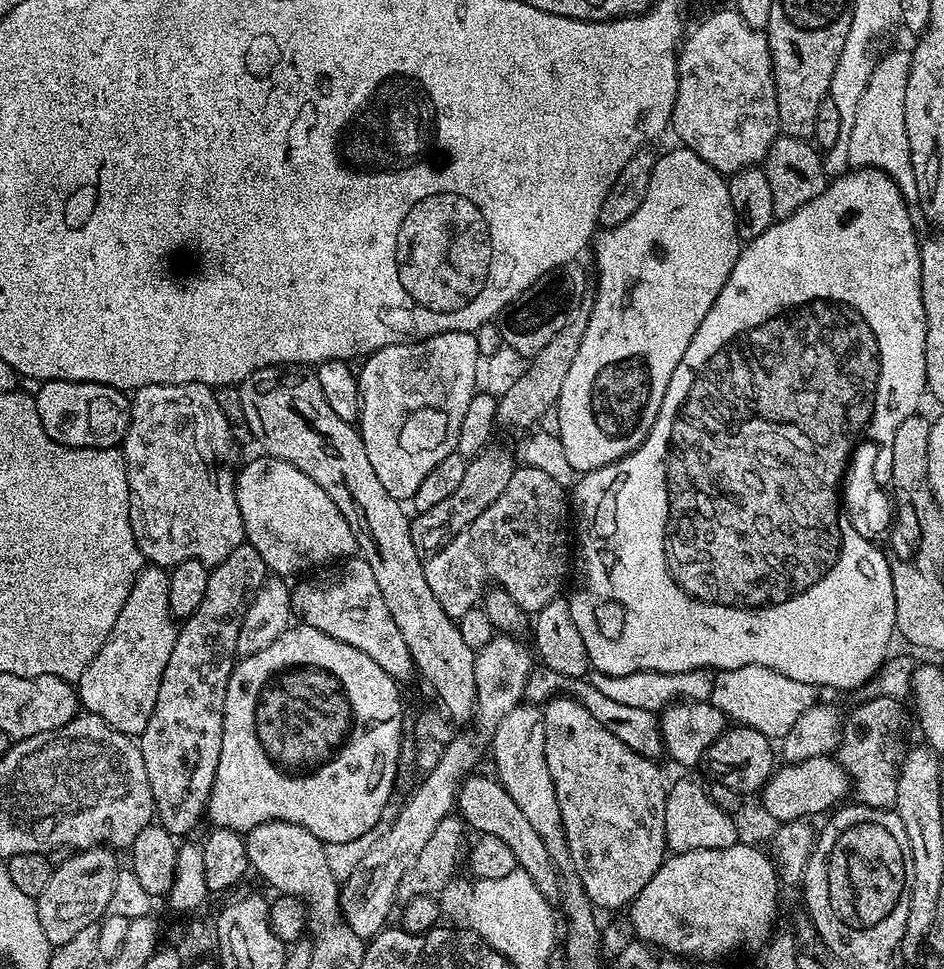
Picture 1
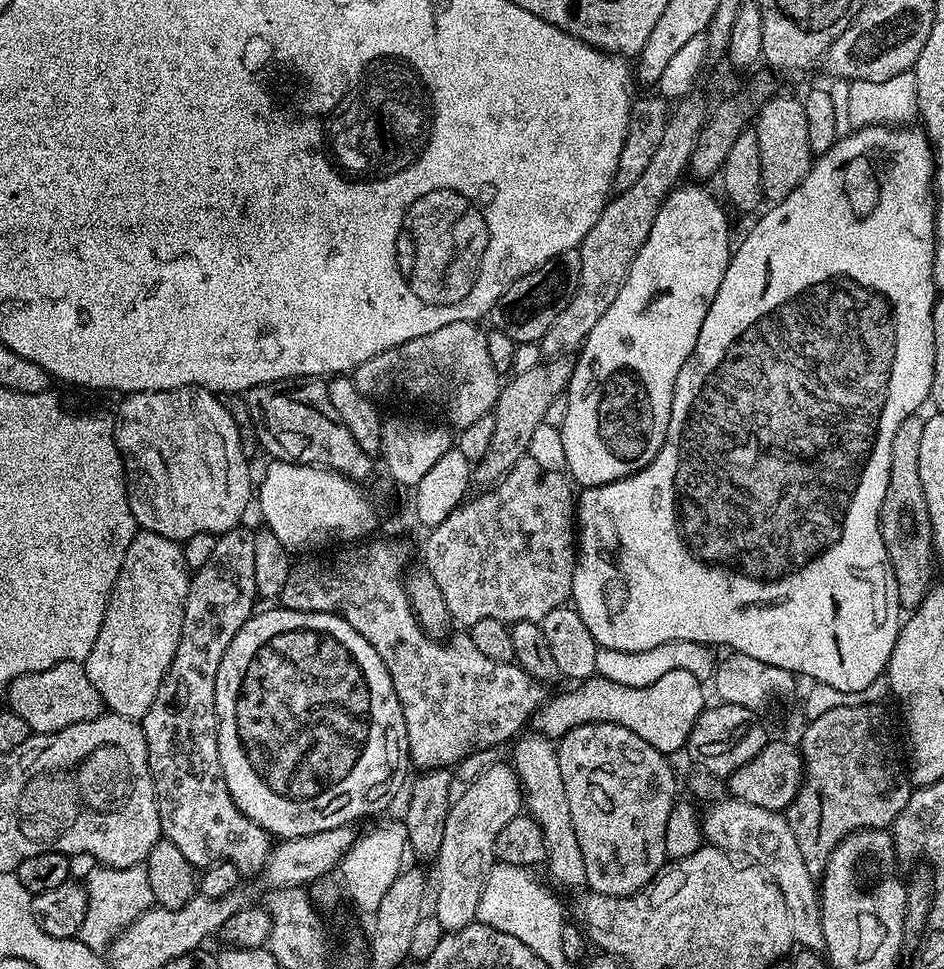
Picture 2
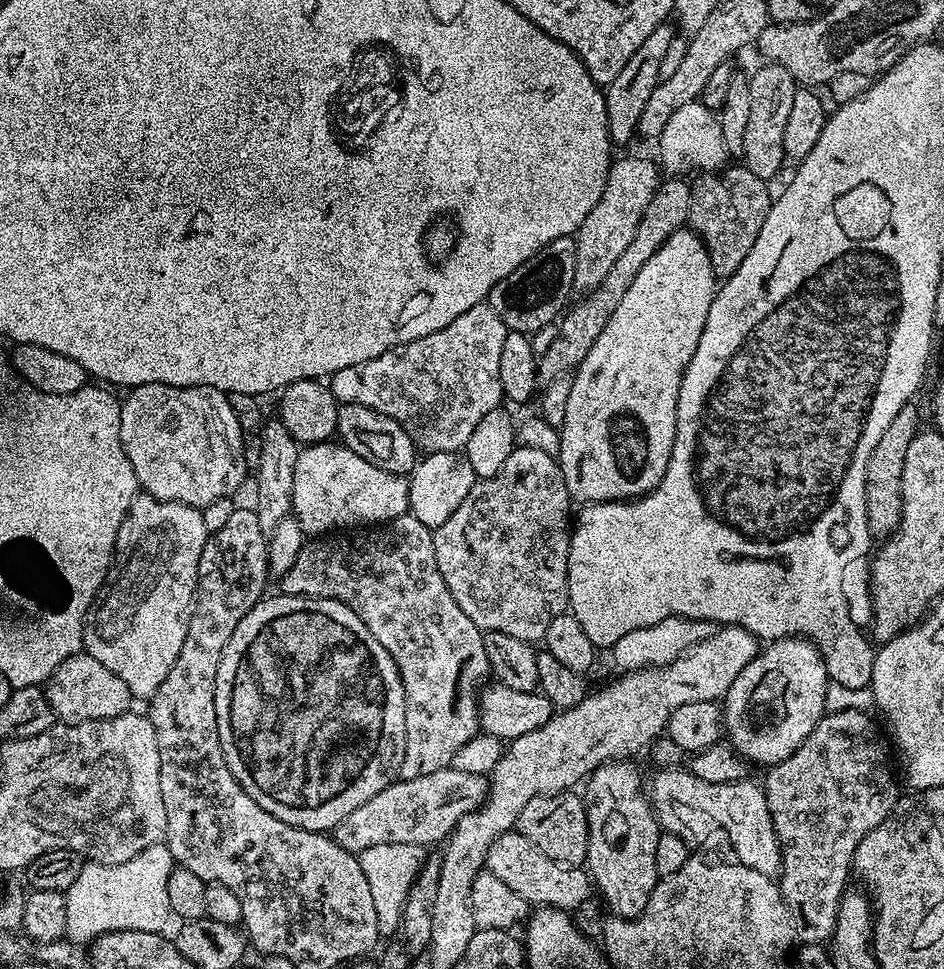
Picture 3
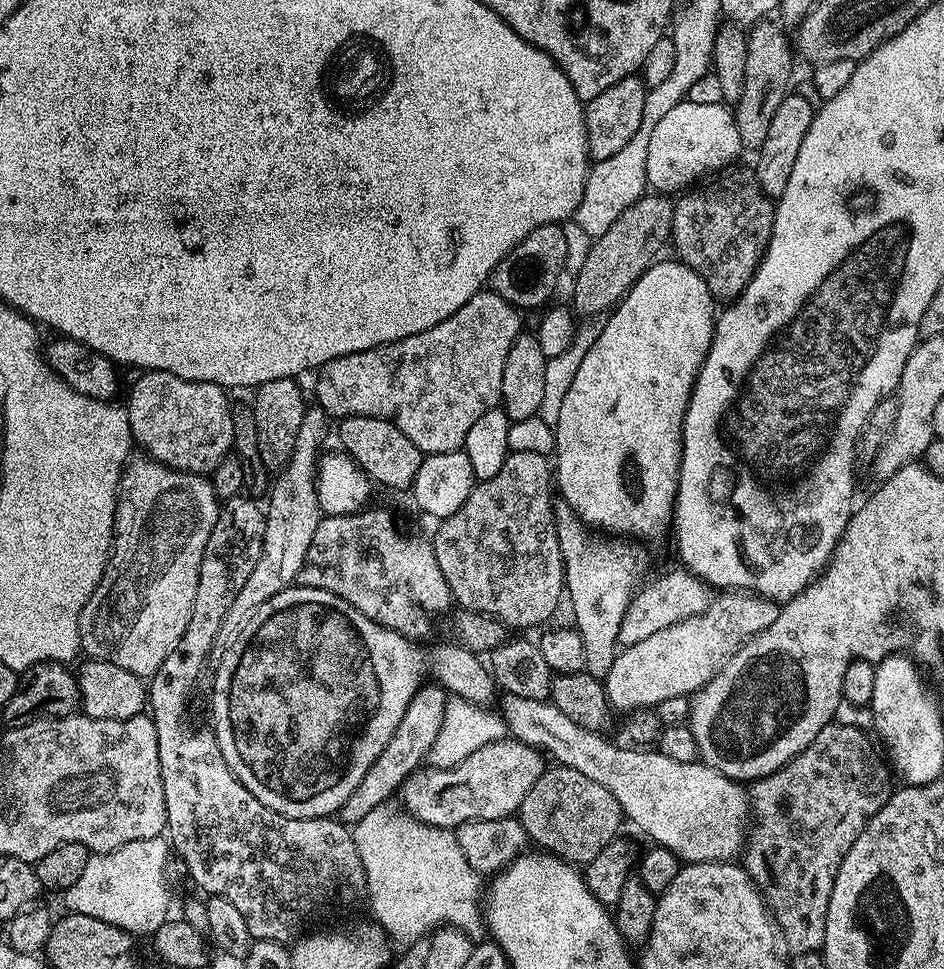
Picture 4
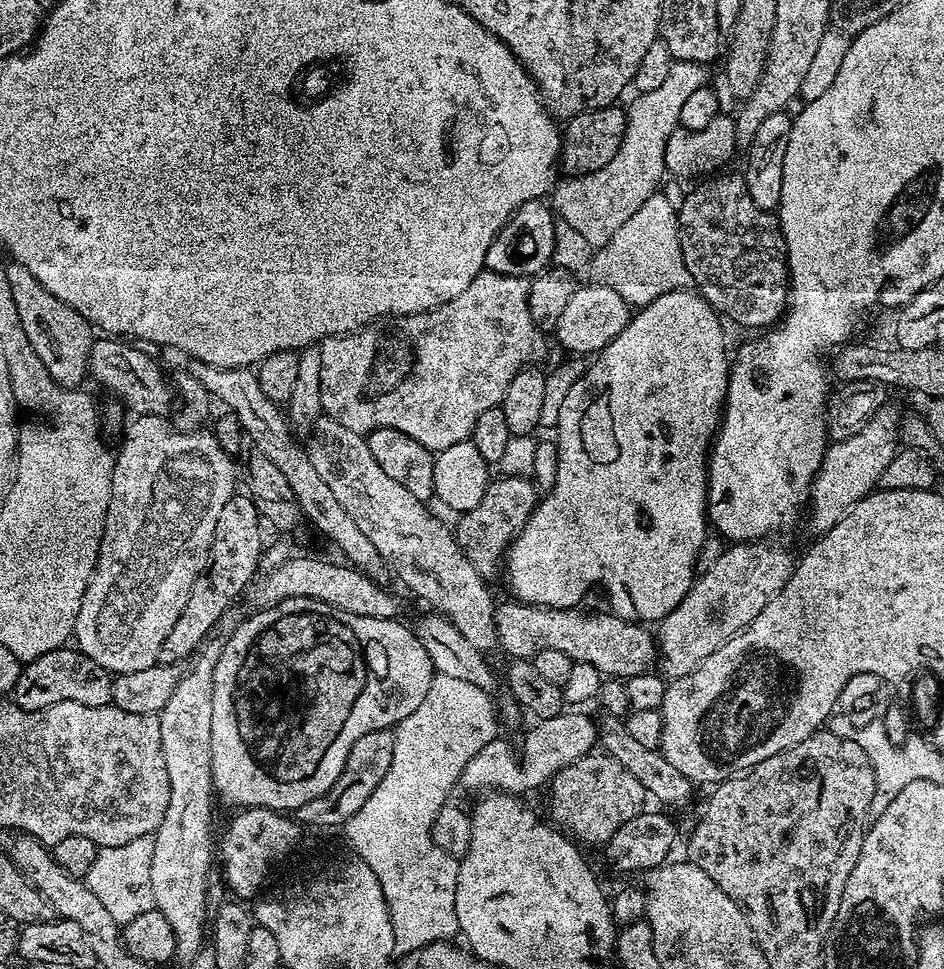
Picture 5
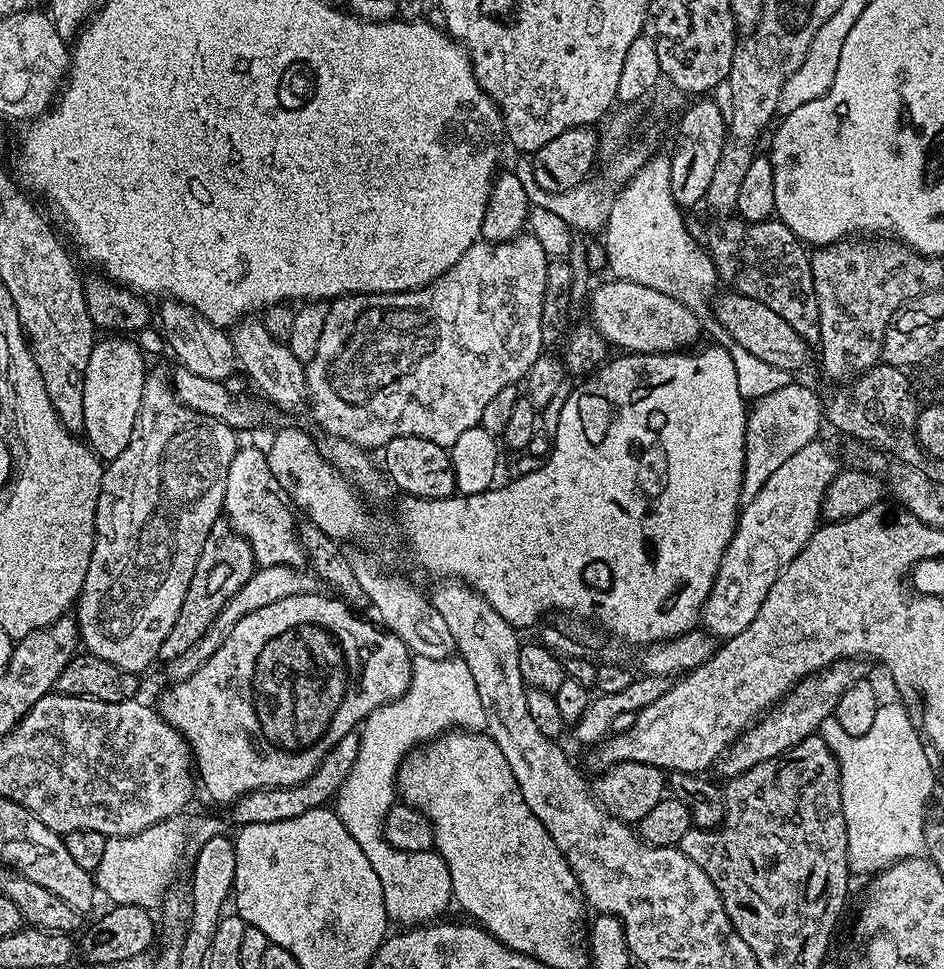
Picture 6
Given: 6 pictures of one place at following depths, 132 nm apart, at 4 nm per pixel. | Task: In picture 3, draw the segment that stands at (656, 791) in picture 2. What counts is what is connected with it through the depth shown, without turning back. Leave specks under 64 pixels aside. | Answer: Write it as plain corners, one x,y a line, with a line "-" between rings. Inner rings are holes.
621,758
615,762
600,765
587,777
588,796
586,807
588,810
588,858
587,871
591,879
600,887
604,900
608,903
608,912
614,916
621,916
623,920
633,920
646,910
646,902
650,902
650,894
654,894
658,877
654,866
654,854
658,847
661,826
656,821
656,814
645,789
640,788
640,772
627,759

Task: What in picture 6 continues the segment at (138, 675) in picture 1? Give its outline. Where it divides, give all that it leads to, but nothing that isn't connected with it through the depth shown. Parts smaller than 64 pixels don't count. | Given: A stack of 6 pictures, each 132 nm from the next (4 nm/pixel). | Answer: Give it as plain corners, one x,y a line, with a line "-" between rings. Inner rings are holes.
149,375
144,382
144,389
142,390
142,402
140,403
140,409
138,410
138,418
136,419
136,425
134,426
134,434
130,438
130,442
126,446
126,450
122,450
122,454
118,454
118,458
107,461
104,469
104,477
100,483
100,493
98,494
98,506
96,507
96,537
94,538
94,550
90,554
90,566
86,570
86,582
82,586
80,591
80,599
74,608
74,615
76,617
77,624
80,625
79,639
82,641
89,653
98,658
106,658
106,662
114,662
114,666
122,666
122,670
130,670
137,674
144,674
144,671
151,666
155,660
158,660
160,651
162,650
162,642
166,642
166,634
170,634
170,629
174,627
174,621
178,619
178,610
182,610
182,598
186,598
186,590
190,590
190,578
194,578
194,570
198,566
198,558
202,554
202,546
206,546
206,534
210,534
210,526
214,526
216,520
221,519
224,511
224,499
226,498
226,478
228,477
228,471
230,470
230,462
234,462
234,454
238,447
237,429
231,428
226,422
222,422
218,418
213,416
207,416
206,414
200,414
194,410
190,410
185,406
182,401
172,391
171,383
167,379
164,380
160,376

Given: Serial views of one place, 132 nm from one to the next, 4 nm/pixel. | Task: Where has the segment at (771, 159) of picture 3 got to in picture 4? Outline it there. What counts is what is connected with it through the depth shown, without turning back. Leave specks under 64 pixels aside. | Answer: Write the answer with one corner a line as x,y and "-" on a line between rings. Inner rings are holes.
765,18
757,22
757,24
751,25
750,31
747,33
748,45
746,46
746,82
742,82
742,98
734,105
734,113
738,126
738,133
741,139
741,146
744,150
758,150
762,146
762,142
766,142
766,133
770,130
770,122
774,119
774,110
778,110
778,105
782,103
782,98
786,98
790,91
790,85
788,83
792,80
792,56
794,57
794,48
790,43
790,36
783,32
785,29
781,27
779,23
775,24
775,19

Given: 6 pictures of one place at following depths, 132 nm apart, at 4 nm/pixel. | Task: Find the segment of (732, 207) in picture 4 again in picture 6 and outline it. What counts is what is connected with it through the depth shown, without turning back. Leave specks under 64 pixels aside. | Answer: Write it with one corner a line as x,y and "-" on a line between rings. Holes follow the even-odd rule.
737,217
721,219
718,226
711,228
706,248
715,264
717,277
725,287
738,291
746,297
754,297
764,306
790,323
799,336
809,344
819,341
821,334
821,314
818,313
817,292
814,290
811,255
804,242
797,238
788,226
778,218
762,223
746,223

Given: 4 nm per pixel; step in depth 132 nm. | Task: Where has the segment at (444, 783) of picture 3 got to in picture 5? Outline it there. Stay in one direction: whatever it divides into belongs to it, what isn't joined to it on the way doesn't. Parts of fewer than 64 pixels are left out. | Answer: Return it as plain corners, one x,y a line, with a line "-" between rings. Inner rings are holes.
565,710
554,718
536,720
520,744
520,756
503,738
491,740
466,766
459,787
475,794
511,792
525,794
531,788
547,785
556,772
591,753
598,744
598,724
584,710

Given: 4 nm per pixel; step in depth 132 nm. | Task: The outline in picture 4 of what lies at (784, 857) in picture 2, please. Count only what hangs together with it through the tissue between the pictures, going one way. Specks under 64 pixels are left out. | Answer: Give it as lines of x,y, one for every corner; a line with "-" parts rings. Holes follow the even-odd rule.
504,694
499,700
499,715
503,716
509,733
515,739
531,745
532,748
543,750
549,757
552,755
554,758
552,760
557,765
572,767
578,770
579,774
590,778
590,782
606,786
606,790
614,794
621,813
627,819
629,816
652,839
653,845
670,850
684,864
732,862
743,853
746,837
750,832
750,827
748,828
750,796
741,781
731,780
730,777
722,775
703,762
675,761
659,750
645,750
640,746
619,748
618,745
611,744
604,734
591,732
570,722
570,718
566,718
566,714
562,714
562,710
558,710
558,706
554,706
551,699
535,700

